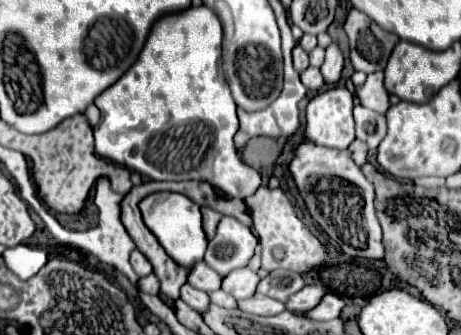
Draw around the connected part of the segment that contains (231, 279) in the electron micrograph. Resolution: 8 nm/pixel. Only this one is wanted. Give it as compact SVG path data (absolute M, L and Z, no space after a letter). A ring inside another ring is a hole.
M257 251L246 267L229 273L229 275L223 279L223 291L225 291L225 293L231 293L237 301L239 301L239 299L249 299L249 297L253 297L255 291L257 291L257 285L259 285L259 281L261 281L258 275L260 267L261 256L259 251Z

